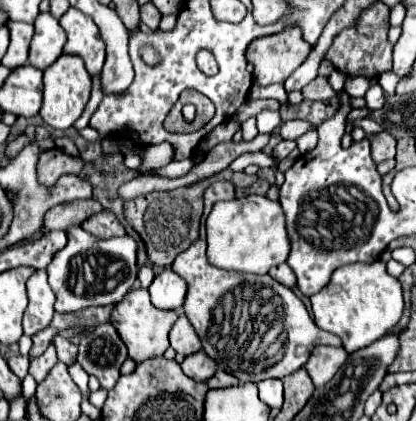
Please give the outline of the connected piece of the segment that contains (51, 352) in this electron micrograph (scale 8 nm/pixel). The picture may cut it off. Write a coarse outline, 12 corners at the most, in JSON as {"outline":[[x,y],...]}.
{"outline":[[53,343],[47,351],[31,359],[29,373],[41,383],[57,363]]}

